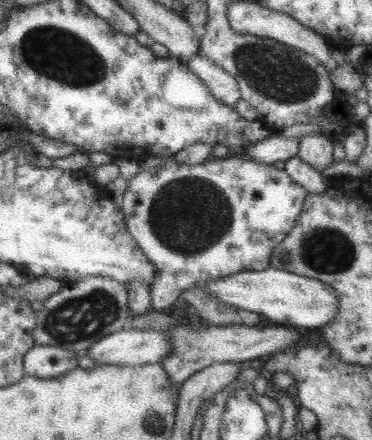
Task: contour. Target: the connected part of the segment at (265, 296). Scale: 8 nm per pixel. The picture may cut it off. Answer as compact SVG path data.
M272 266L261 271L244 271L216 280L209 279L196 287L237 309L257 312L273 324L322 329L339 313L338 293L329 284Z

